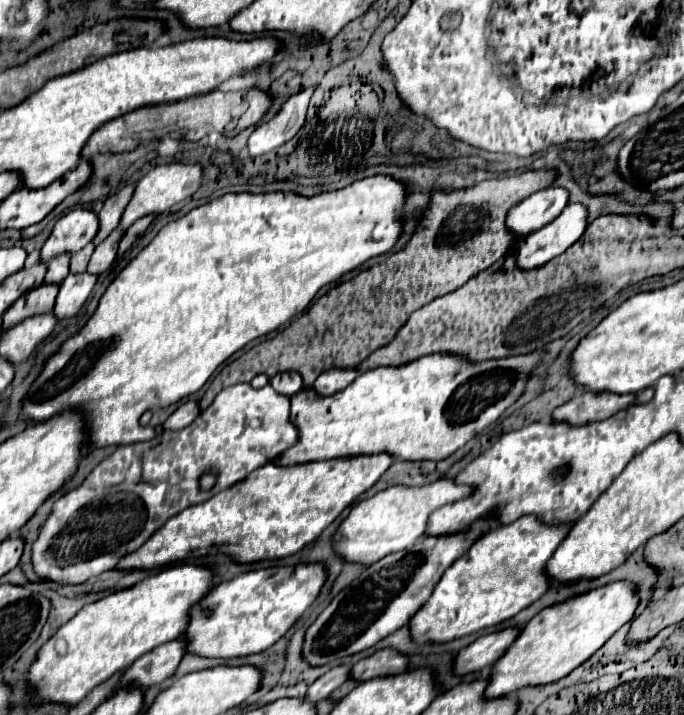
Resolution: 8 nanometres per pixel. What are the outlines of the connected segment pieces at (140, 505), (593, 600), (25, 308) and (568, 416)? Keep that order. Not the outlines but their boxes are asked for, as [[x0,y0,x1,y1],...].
[[32,384,298,584],[484,582,638,698],[2,284,60,330],[552,394,634,426]]

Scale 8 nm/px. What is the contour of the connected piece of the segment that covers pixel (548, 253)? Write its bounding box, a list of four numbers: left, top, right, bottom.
[516,204,586,270]

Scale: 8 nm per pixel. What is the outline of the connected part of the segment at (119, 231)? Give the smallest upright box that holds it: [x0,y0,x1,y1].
[88,228,124,274]

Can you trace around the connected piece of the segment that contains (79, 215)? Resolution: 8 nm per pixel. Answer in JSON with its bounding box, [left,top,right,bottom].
[40,208,98,262]

